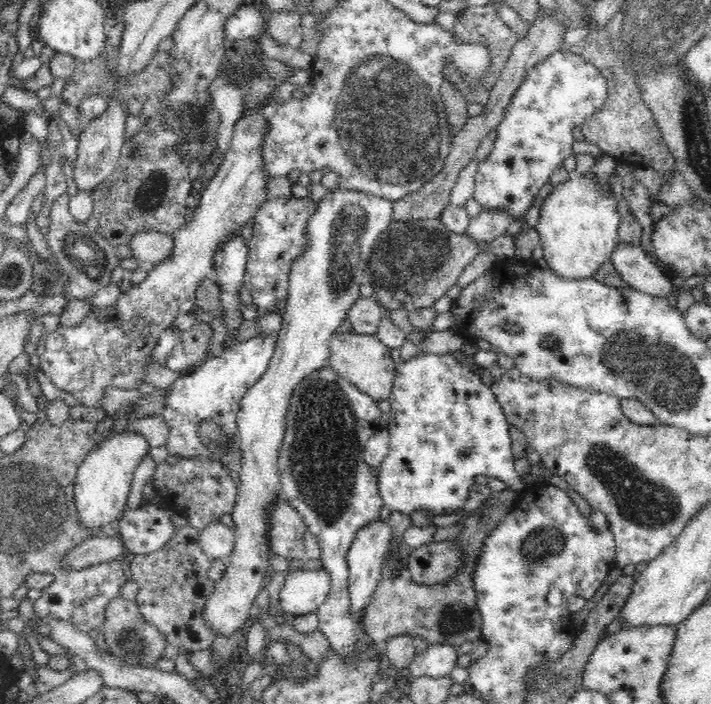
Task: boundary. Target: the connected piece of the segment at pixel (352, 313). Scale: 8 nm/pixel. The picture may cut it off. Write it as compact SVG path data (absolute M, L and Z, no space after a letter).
M374 296L358 298L351 306L347 317L350 319L354 332L361 335L374 335L382 317L387 316L388 310L379 305Z

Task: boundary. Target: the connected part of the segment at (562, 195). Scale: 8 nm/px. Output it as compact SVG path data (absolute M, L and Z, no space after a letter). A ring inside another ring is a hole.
M573 173L570 179L543 198L540 222L535 227L539 233L543 253L548 268L566 280L586 280L594 278L603 262L609 260L619 243L618 201L616 197L599 192L599 180L595 175Z

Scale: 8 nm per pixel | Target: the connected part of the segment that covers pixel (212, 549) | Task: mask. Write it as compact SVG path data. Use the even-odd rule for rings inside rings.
M220 521L211 522L200 533L200 548L211 560L227 560L235 544L235 530Z

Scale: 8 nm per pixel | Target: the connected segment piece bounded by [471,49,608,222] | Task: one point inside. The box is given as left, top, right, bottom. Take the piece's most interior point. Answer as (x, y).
(534, 139)

